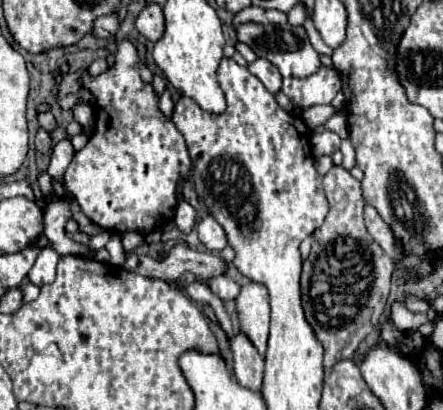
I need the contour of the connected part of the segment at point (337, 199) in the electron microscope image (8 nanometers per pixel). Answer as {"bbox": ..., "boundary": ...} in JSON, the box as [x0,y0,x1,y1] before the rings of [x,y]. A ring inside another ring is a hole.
{"bbox":[301,167,395,371],"boundary":[[[331,167],[331,171],[323,177],[323,189],[329,201],[329,213],[325,217],[325,223],[321,229],[313,233],[315,241],[311,247],[311,255],[303,263],[303,275],[301,275],[301,293],[303,293],[303,309],[305,317],[311,323],[317,339],[325,347],[325,371],[329,371],[337,361],[351,359],[359,343],[365,339],[365,335],[371,331],[373,325],[379,323],[383,307],[389,297],[391,287],[391,275],[395,269],[395,261],[369,237],[363,221],[363,207],[365,199],[361,193],[361,183],[343,167]]]}

